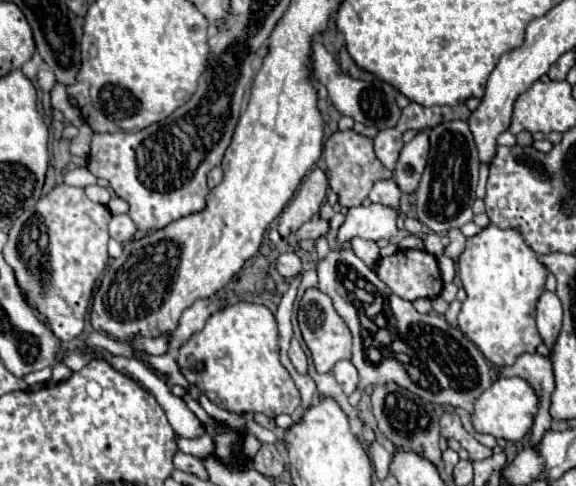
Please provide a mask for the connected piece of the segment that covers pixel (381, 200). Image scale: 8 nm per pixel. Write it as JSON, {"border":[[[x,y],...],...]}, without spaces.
{"border":[[[381,180],[373,186],[369,198],[371,198],[371,202],[377,202],[377,204],[383,204],[389,208],[399,208],[401,192],[393,180]]]}

